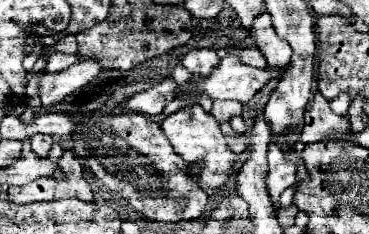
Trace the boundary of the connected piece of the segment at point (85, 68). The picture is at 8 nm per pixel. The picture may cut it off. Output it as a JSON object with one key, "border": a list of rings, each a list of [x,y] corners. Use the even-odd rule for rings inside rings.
{"border":[[[83,60],[83,62],[59,72],[59,74],[45,72],[37,82],[41,104],[47,108],[47,106],[61,102],[65,96],[83,88],[93,78],[97,78],[101,72],[103,72],[103,68],[95,60]]]}

